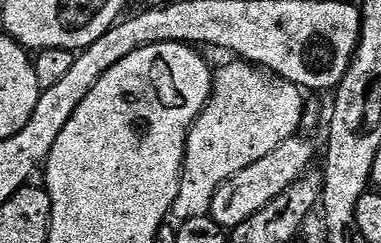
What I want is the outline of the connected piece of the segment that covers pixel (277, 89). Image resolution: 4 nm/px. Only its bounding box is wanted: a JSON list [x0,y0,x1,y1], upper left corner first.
[172,62,306,221]

